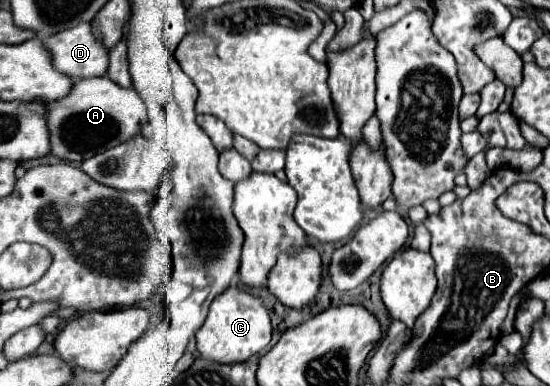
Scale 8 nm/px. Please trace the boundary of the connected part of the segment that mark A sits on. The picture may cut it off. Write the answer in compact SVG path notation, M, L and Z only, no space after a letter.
M107 76L99 78L77 78L73 80L73 88L67 96L47 104L47 128L49 128L49 142L51 142L51 154L67 160L67 162L83 162L91 158L93 154L99 154L107 148L113 148L131 136L139 134L141 124L147 120L147 110L141 100L141 96L133 88L121 88Z

